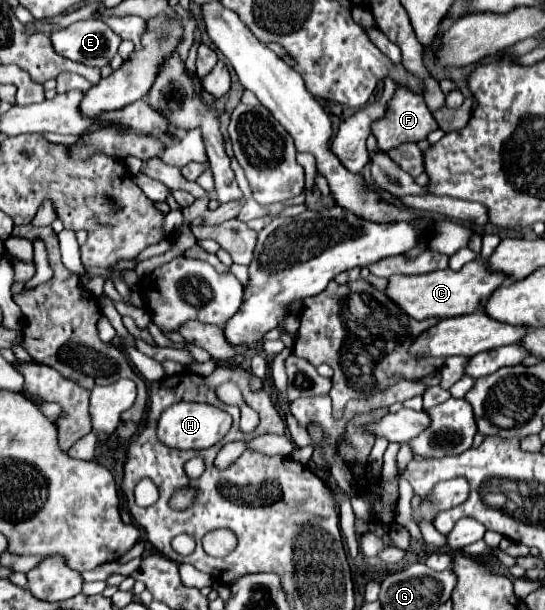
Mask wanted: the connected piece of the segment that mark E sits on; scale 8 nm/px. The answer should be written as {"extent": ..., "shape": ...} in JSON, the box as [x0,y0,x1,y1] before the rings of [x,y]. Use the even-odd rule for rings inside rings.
{"extent":[49,17,121,67],"shape":[[[95,17],[55,31],[49,39],[59,55],[91,67],[109,65],[121,43],[121,37]]]}

